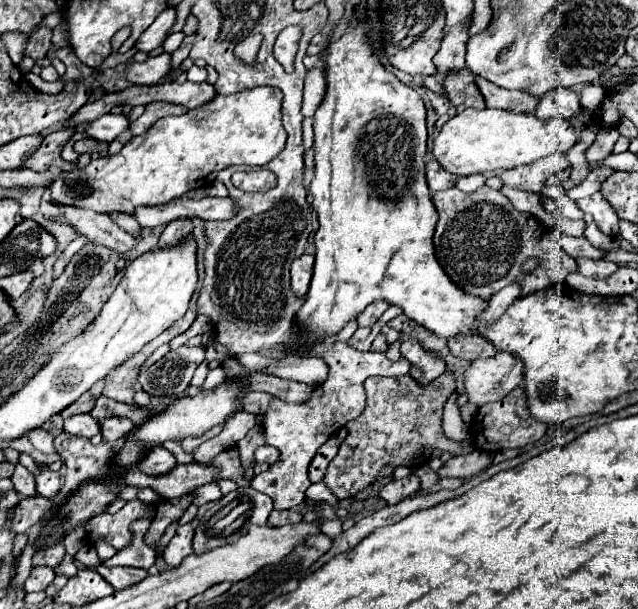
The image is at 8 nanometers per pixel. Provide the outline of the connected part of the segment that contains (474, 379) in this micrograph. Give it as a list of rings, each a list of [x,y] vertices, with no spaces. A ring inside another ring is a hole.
[[[498,351],[494,357],[480,357],[464,373],[466,395],[476,407],[500,401],[522,383],[522,373],[522,359],[512,353]]]

